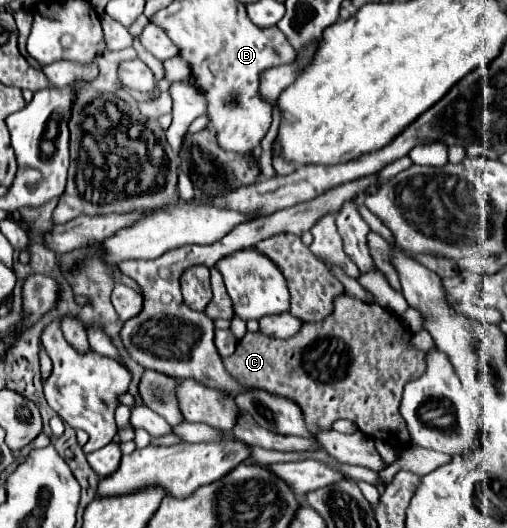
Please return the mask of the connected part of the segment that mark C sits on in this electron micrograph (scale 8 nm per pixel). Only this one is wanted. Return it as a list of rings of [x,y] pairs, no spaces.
[[[341,294],[339,298],[335,298],[335,310],[329,318],[325,318],[323,322],[305,322],[301,332],[291,336],[289,340],[271,338],[261,332],[247,332],[239,340],[237,350],[229,358],[223,358],[223,364],[227,366],[227,372],[231,372],[233,378],[237,378],[237,382],[243,382],[245,386],[265,388],[295,400],[303,410],[305,426],[313,436],[319,430],[329,430],[333,422],[339,418],[351,420],[363,434],[375,438],[375,448],[388,466],[397,456],[395,449],[387,442],[411,442],[407,426],[399,416],[403,386],[419,378],[427,366],[425,354],[409,344],[411,334],[403,324],[399,338],[399,324],[401,320],[385,308]]]

